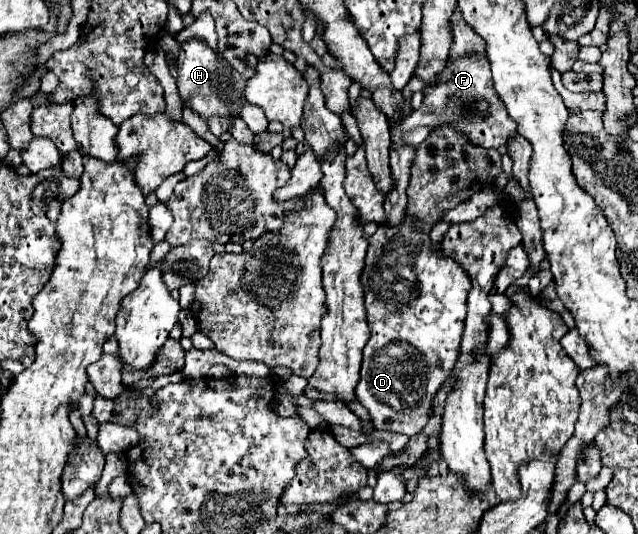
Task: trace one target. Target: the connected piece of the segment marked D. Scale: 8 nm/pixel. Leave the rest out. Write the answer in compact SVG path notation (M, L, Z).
M380 226L376 230L376 234L368 238L368 256L366 256L366 268L362 272L362 282L364 282L364 292L366 292L364 306L366 306L366 320L368 320L368 328L370 328L370 340L364 346L360 382L356 386L356 400L370 412L376 430L388 430L388 432L398 432L398 434L406 434L406 436L420 434L422 428L430 420L432 396L436 396L436 388L440 388L440 384L444 384L444 376L448 376L448 372L452 372L452 368L456 366L456 360L460 356L458 348L460 348L460 336L464 332L464 320L466 320L466 296L472 288L470 278L452 258L446 258L440 248L438 250L430 248L430 236L428 234L422 234L414 226L402 226L402 228L400 226L396 226L396 228Z

